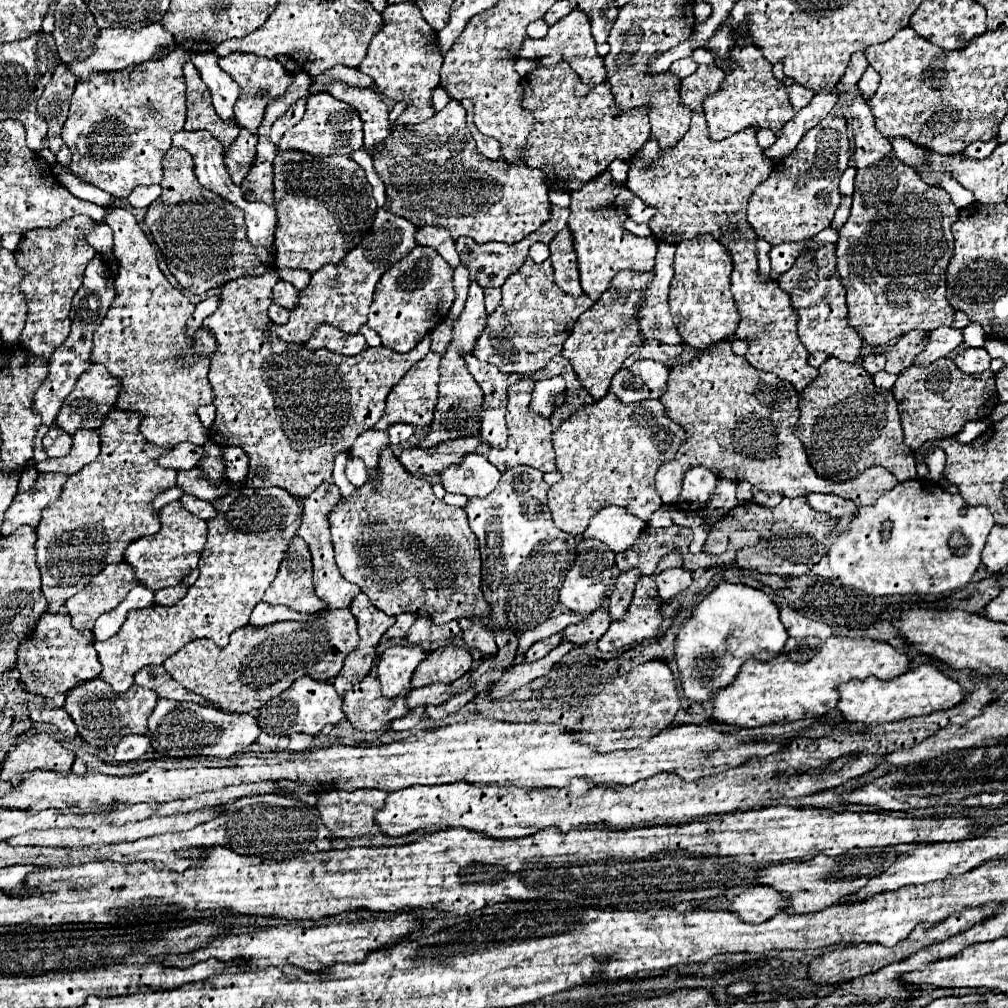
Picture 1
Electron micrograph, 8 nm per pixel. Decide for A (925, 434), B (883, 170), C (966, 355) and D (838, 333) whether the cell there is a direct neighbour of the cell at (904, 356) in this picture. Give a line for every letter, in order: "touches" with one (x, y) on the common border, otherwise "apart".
A: touches (905, 368)
B: touches (915, 329)
C: apart
D: apart

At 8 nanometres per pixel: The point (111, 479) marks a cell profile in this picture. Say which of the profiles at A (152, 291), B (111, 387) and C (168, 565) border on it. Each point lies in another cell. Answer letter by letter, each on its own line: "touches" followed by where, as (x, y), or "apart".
A: touches (139, 427)
B: touches (105, 419)
C: touches (143, 537)

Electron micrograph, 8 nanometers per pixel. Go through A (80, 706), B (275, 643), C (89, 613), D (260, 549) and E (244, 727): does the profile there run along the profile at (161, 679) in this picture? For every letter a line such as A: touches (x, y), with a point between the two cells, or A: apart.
A: touches (148, 687)
B: touches (177, 681)
C: apart
D: touches (144, 667)
E: touches (173, 699)

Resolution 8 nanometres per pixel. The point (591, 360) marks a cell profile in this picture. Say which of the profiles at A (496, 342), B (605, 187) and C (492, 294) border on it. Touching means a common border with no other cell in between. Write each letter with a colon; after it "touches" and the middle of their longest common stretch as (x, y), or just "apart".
A: touches (573, 326)
B: touches (618, 273)
C: apart

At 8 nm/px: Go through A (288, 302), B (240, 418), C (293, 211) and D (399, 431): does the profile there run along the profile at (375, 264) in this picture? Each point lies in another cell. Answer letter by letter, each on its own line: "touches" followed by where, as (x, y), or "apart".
A: touches (298, 303)
B: touches (281, 338)
C: touches (352, 249)
D: apart

